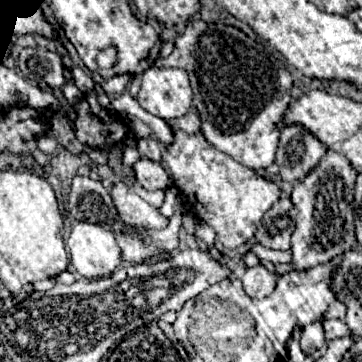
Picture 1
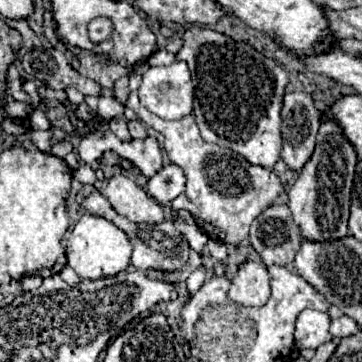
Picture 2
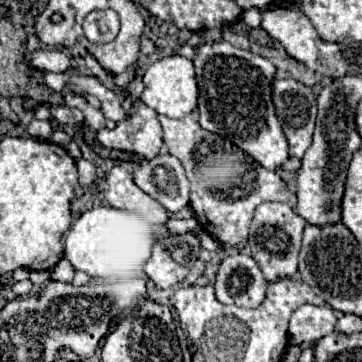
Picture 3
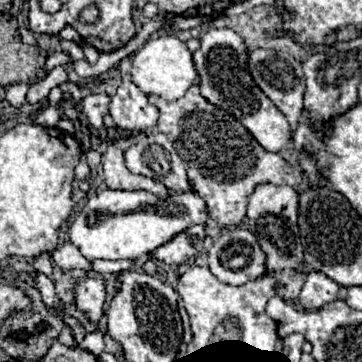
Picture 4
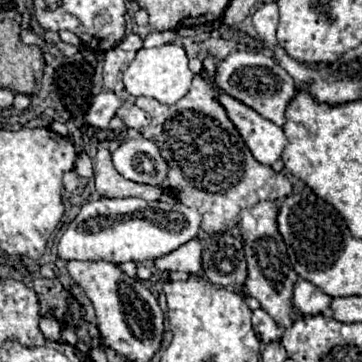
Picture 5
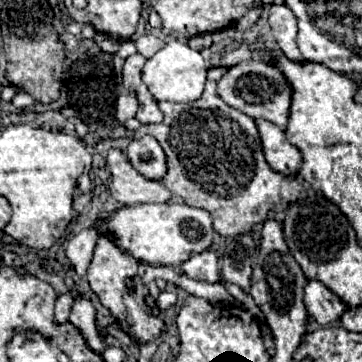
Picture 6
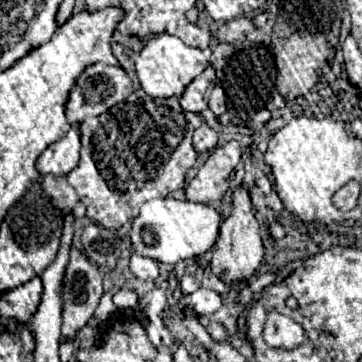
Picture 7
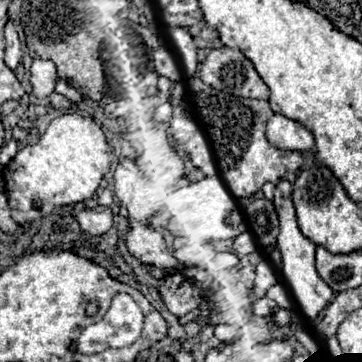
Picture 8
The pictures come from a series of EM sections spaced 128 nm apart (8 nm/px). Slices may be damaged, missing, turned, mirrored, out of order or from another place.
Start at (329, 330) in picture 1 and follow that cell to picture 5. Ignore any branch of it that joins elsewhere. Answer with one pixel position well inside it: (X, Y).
(353, 309)

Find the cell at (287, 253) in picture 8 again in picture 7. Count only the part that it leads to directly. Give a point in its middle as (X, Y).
(46, 321)

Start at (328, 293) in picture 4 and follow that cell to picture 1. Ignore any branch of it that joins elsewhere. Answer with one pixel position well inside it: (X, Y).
(312, 336)

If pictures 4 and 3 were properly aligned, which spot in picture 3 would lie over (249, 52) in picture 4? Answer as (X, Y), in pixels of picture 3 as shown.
(258, 72)

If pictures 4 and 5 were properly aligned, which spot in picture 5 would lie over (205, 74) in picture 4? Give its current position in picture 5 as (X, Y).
(198, 85)

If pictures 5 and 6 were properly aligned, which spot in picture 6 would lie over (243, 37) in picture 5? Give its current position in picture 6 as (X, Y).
(259, 45)

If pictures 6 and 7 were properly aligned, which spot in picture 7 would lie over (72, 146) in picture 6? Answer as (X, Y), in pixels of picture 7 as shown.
(273, 140)

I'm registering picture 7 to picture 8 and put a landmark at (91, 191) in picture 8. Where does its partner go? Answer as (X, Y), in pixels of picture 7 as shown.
(286, 189)

